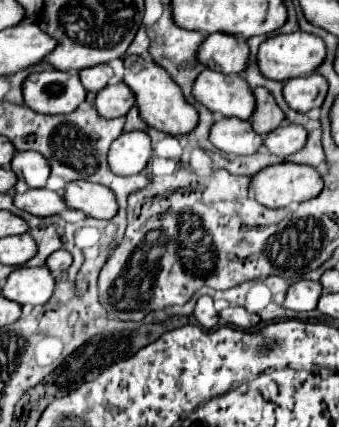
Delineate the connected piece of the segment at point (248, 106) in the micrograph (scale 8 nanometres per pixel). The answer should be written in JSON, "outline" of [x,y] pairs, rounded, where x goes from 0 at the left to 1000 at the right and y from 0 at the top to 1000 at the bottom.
{"outline":[[[602,164],[572,197],[572,225],[643,272],[690,272],[737,281],[755,253],[755,230],[720,173],[655,173]]]}

